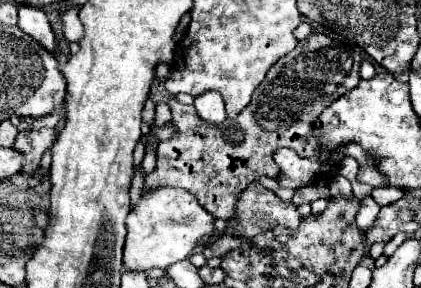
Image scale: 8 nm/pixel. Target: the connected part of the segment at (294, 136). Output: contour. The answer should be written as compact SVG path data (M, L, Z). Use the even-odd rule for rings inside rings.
M310 34L306 40L298 42L298 46L290 54L280 58L270 68L264 82L252 94L250 104L236 118L226 118L222 124L210 124L198 116L194 106L186 106L180 104L176 98L170 98L168 106L172 110L172 124L176 128L176 136L158 144L158 166L146 176L144 190L156 188L158 184L172 184L192 192L214 218L232 218L236 214L236 202L250 182L260 176L276 178L276 168L272 160L274 150L288 146L300 156L314 156L316 152L320 152L318 140L310 138L312 124L328 104L332 104L336 98L346 94L360 82L360 60L362 56L356 50L340 50L340 44L336 44L326 34Z

